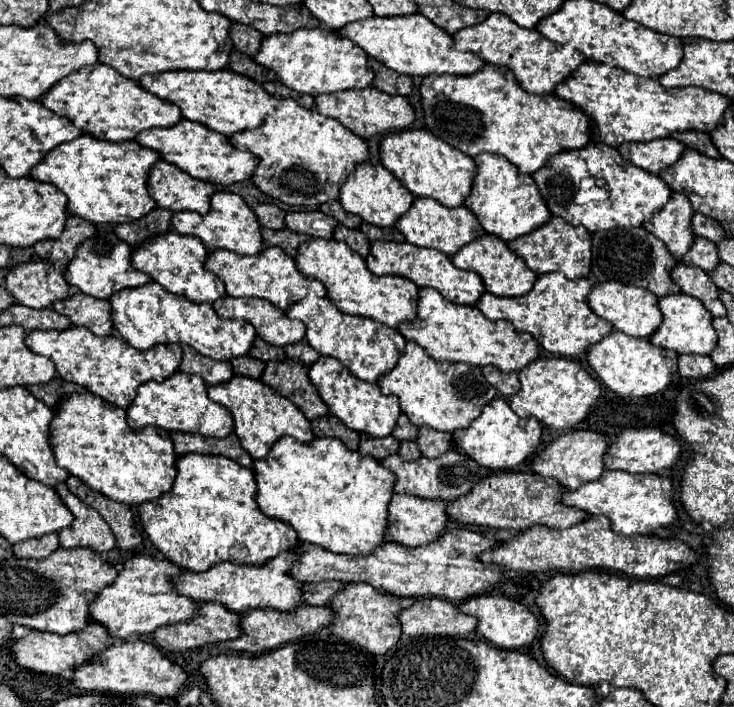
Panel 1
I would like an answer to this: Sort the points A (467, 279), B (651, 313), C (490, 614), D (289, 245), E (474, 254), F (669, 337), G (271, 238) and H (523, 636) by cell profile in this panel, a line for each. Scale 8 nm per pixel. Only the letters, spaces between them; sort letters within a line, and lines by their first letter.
A
B
C H
D G
E
F

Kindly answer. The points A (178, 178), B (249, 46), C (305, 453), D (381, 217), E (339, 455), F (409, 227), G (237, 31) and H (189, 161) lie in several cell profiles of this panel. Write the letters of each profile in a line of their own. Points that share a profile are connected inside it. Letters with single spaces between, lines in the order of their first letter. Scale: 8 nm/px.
A
B G
C E
D
F
H

